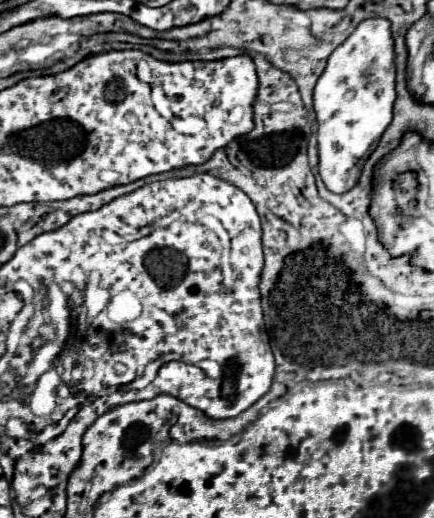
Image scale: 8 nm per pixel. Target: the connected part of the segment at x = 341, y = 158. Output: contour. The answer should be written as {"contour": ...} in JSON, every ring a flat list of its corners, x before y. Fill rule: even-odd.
{"contour":[[384,17,366,19,332,51,324,73,314,87,314,111,318,121,320,177,328,191,350,191,362,173,362,165,378,147,386,125,392,121,396,101,396,67,392,25]]}

